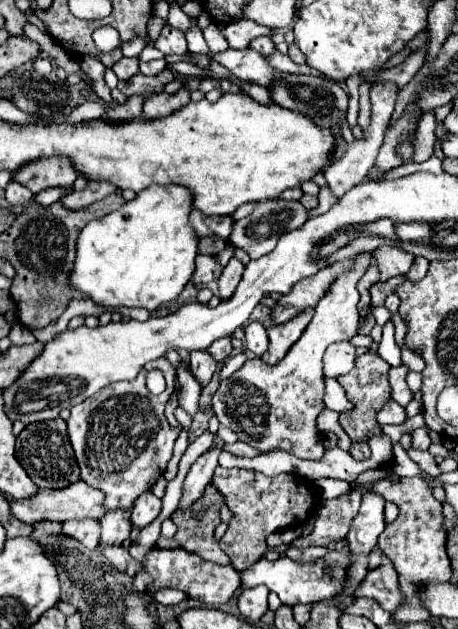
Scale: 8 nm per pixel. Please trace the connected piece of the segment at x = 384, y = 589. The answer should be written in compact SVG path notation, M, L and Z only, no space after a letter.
M388 563L376 569L370 569L366 575L366 581L360 583L354 595L376 599L384 611L390 611L390 613L396 611L396 607L402 601L402 593L398 589L398 573L394 565Z

